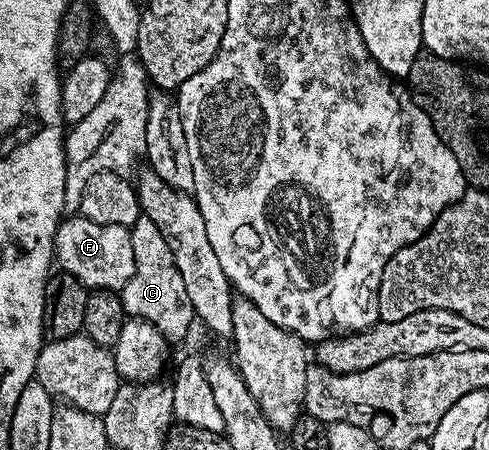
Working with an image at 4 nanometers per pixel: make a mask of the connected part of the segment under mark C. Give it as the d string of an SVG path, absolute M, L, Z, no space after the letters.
M142 216L130 229L134 244L134 276L130 276L130 280L124 285L123 290L119 291L125 315L141 318L144 322L152 322L154 328L158 328L158 332L162 332L162 336L169 343L175 344L179 338L187 336L188 329L191 328L192 322L194 323L190 296L186 296L186 284L182 284L182 272L178 272L178 268L174 264L174 256L170 256L170 248L166 244L166 240L162 240L162 232L158 232L154 220Z

